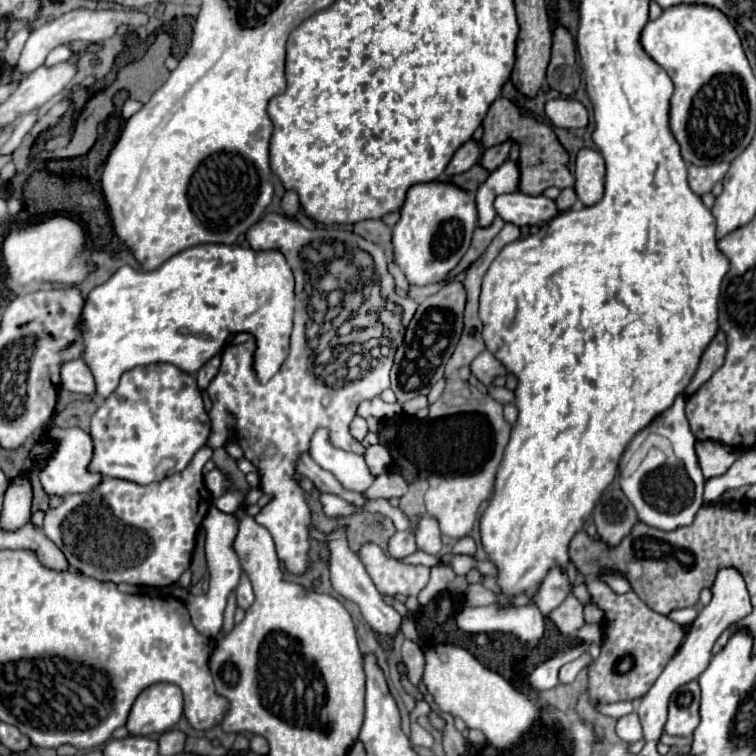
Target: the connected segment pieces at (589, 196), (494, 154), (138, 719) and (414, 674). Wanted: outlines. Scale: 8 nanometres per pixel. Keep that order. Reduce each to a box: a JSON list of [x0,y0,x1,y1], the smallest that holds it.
[[574,149,604,205],[482,139,514,171],[128,683,182,735],[402,639,424,687]]

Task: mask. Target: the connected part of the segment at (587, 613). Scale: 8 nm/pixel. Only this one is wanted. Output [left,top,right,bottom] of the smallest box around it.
[584,599,602,623]

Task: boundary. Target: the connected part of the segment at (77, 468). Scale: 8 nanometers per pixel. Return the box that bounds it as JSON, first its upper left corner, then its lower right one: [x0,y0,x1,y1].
[38,427,102,495]

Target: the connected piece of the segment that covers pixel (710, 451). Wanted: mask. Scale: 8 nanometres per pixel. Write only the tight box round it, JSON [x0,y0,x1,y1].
[696,441,744,479]

